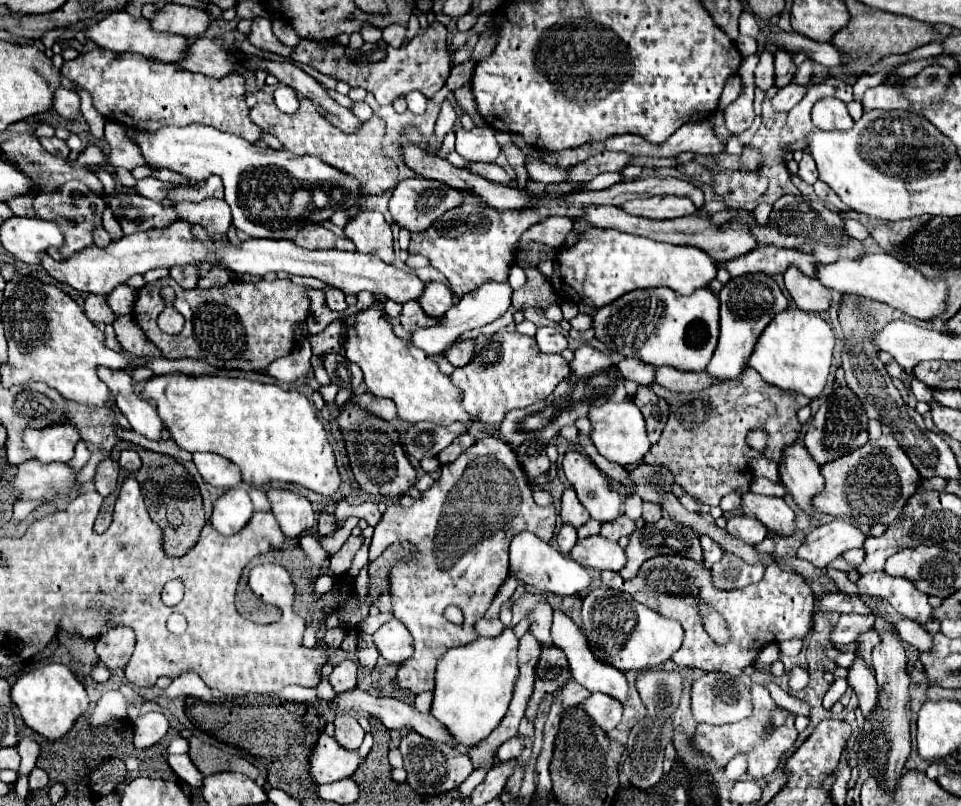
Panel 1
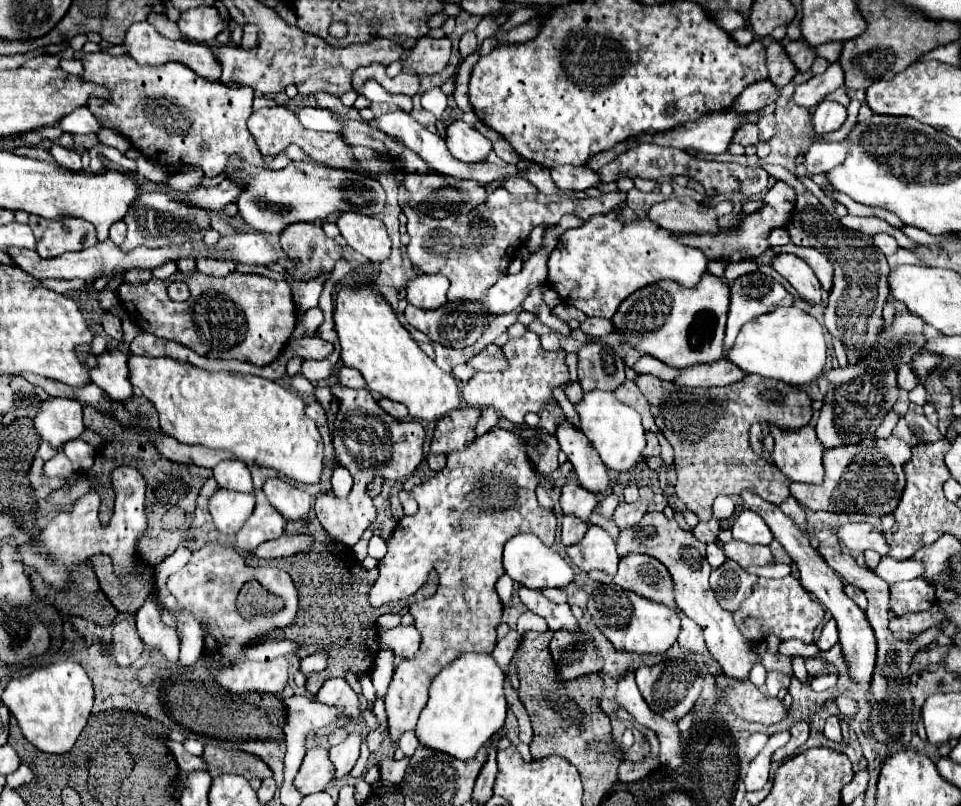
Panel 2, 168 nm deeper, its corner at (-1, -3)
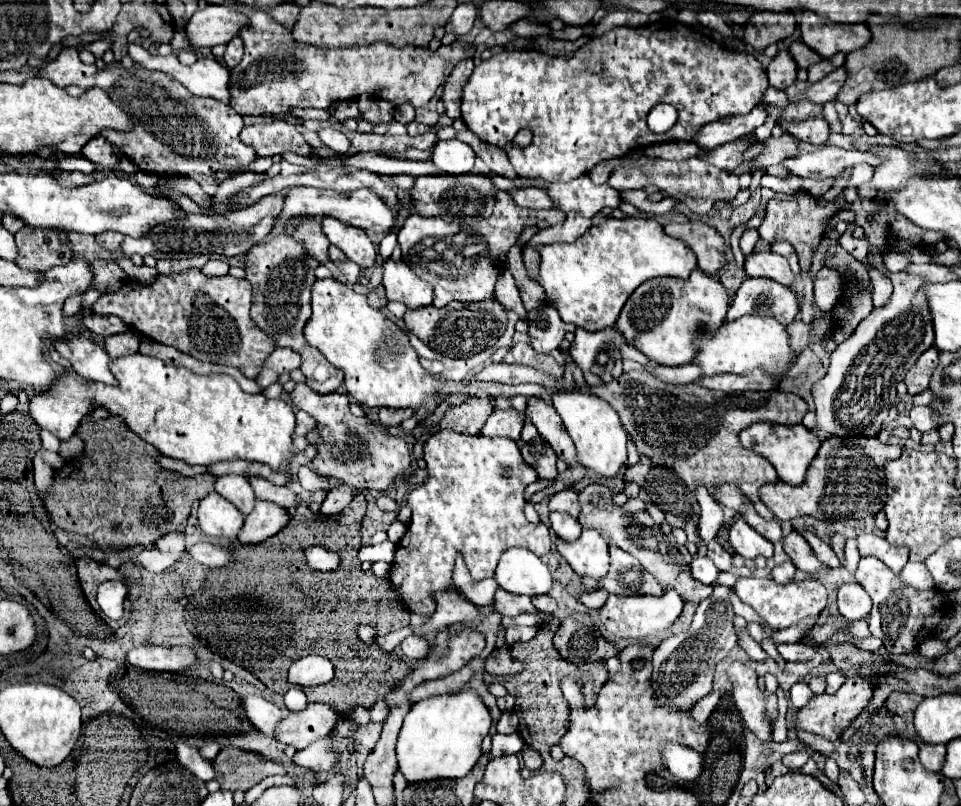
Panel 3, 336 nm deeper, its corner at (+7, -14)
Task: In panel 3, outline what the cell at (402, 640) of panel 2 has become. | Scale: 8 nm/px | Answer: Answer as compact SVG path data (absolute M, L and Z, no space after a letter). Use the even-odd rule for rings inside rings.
M414 634L414 636L406 638L406 640L400 644L398 654L400 654L402 658L406 658L406 660L418 662L418 660L422 660L422 658L428 654L428 648L430 648L428 640L424 640L424 638L420 638L420 636Z

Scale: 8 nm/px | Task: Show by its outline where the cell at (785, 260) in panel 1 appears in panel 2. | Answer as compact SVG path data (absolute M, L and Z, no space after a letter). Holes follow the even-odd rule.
M790 243L790 245L784 245L784 247L774 247L770 251L770 255L776 255L776 253L794 253L794 255L798 255L800 259L804 259L812 267L812 271L816 273L818 281L822 283L822 289L824 291L832 289L834 269L832 269L832 263L828 261L828 257L822 251L818 251L814 247L798 247L798 245Z

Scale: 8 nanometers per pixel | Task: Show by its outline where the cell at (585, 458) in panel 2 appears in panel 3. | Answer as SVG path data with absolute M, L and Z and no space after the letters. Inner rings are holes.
M530 398L528 400L528 416L532 424L538 428L538 434L552 446L556 456L568 464L568 468L578 466L576 460L576 448L572 444L572 438L568 436L558 412L550 402Z

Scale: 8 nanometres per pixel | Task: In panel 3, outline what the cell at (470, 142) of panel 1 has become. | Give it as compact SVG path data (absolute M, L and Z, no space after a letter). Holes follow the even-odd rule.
M458 138L436 142L432 156L432 162L438 166L438 170L446 174L468 174L474 168L474 160L474 150Z

